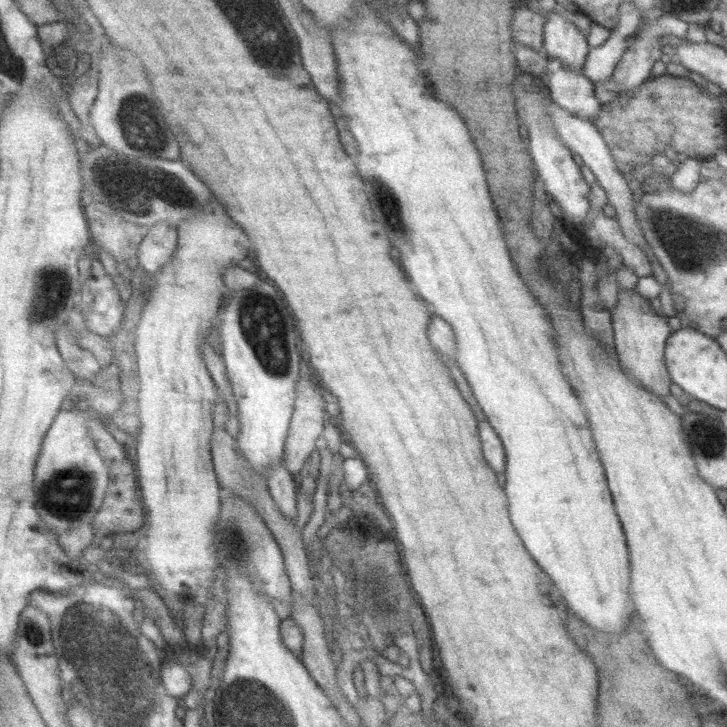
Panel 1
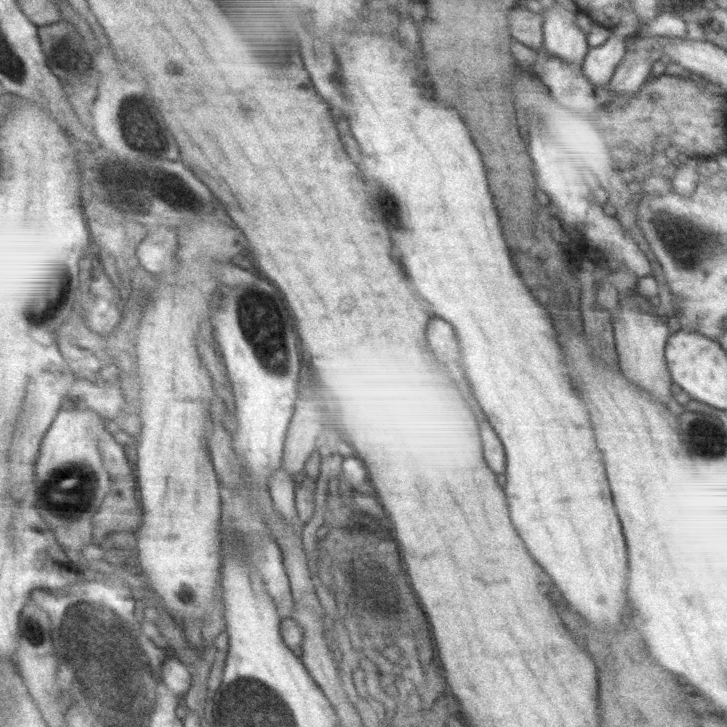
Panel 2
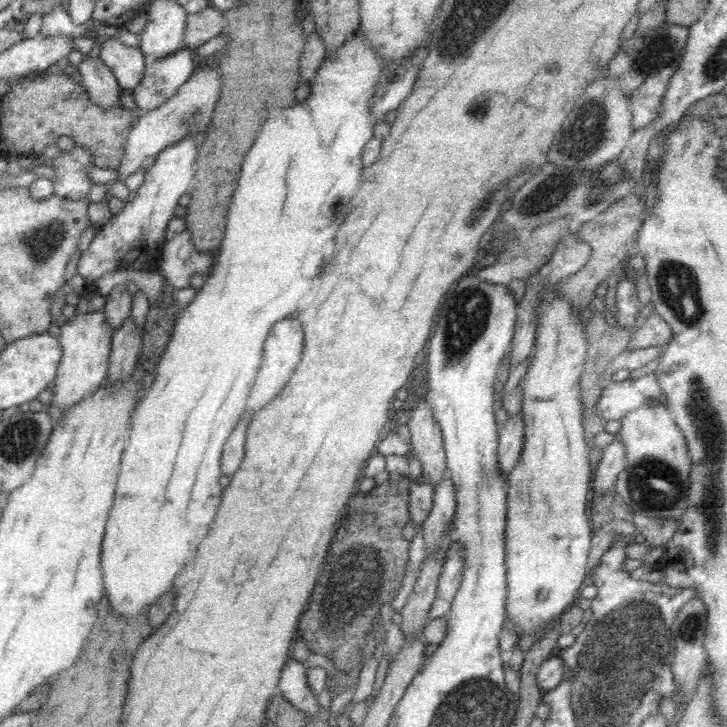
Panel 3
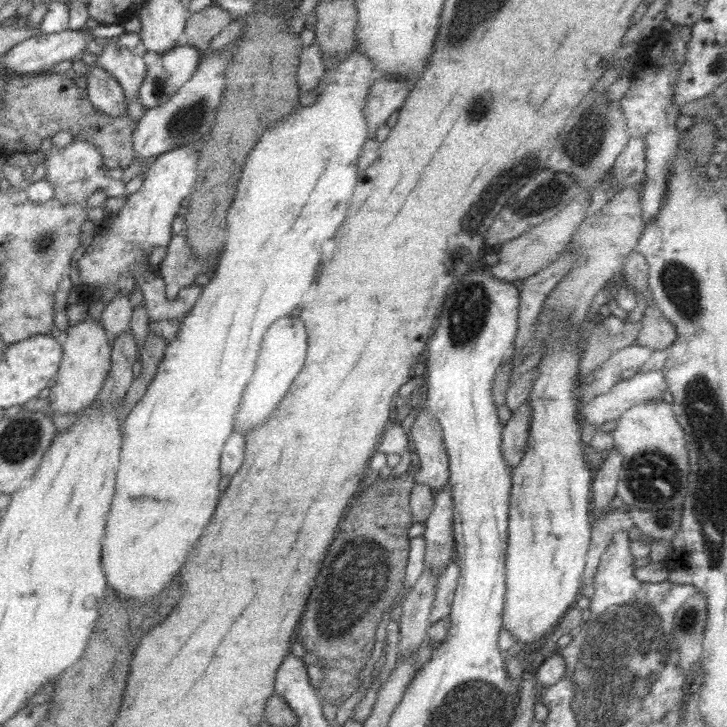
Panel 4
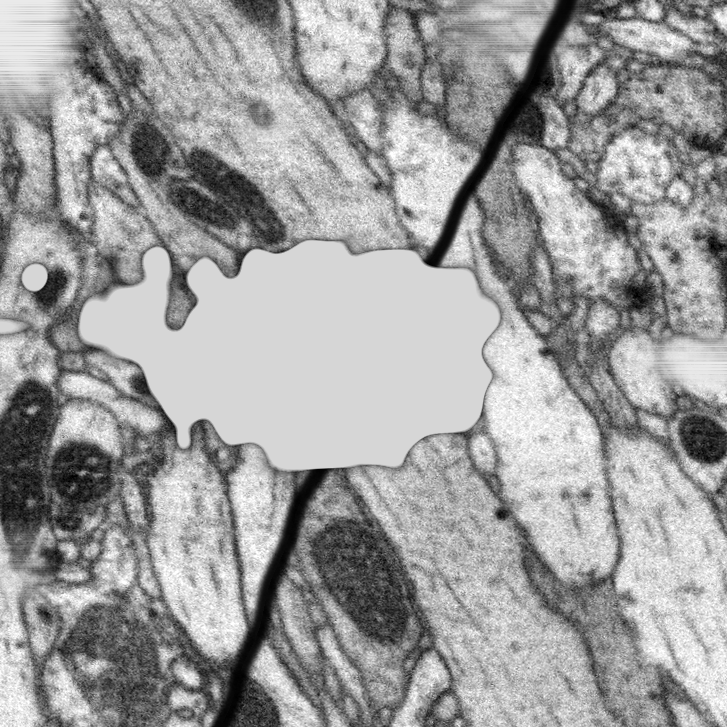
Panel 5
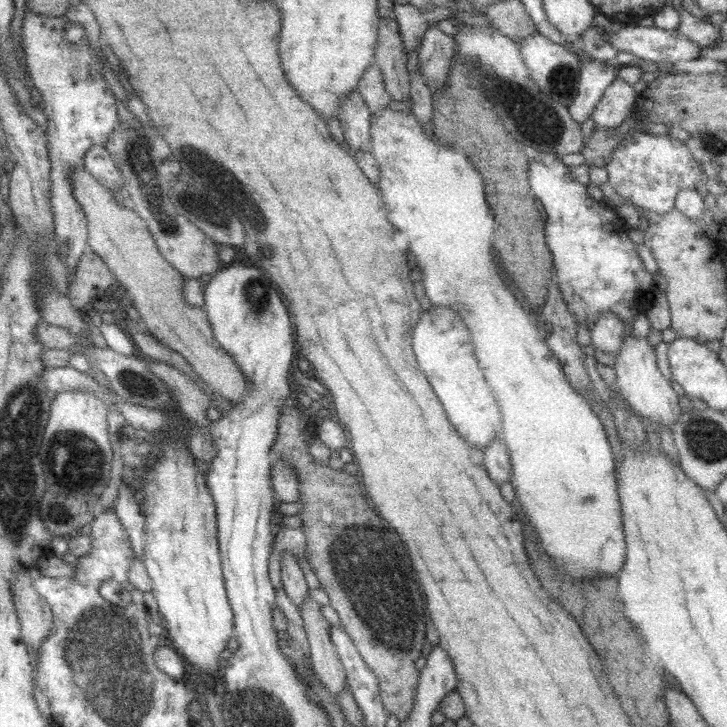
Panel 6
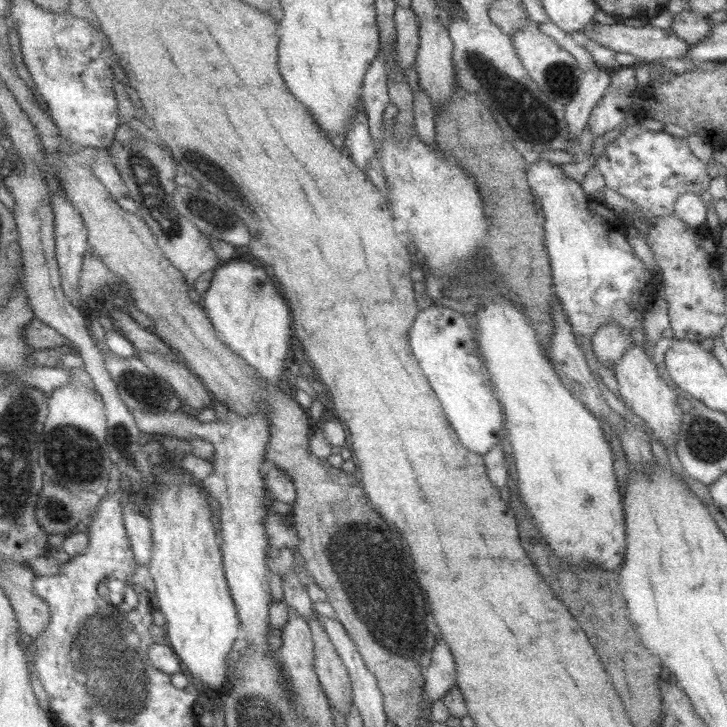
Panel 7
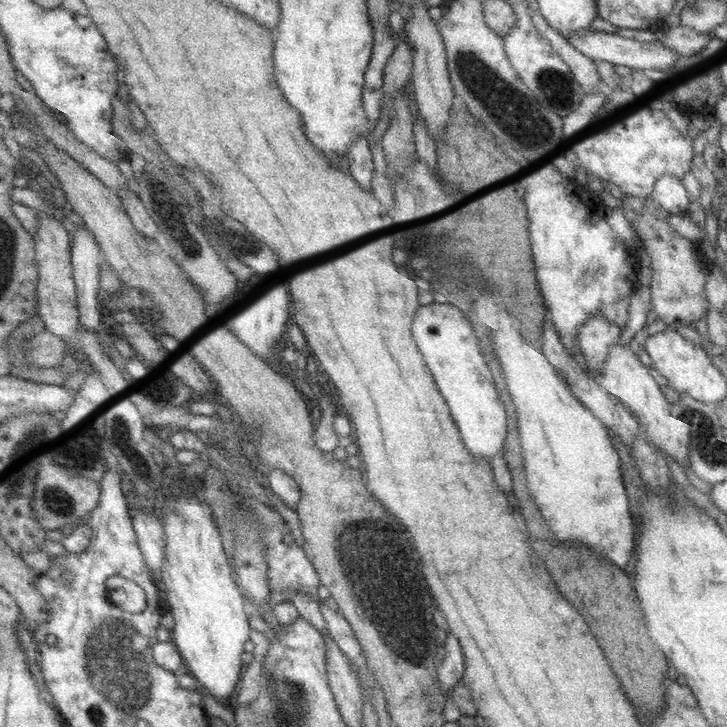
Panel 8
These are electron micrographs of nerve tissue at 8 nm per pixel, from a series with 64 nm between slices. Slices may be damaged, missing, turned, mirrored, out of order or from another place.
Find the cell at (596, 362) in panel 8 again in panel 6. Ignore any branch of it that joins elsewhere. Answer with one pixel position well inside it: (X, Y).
(608, 333)

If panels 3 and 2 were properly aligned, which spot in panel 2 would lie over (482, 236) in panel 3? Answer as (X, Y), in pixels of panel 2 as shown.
(244, 236)

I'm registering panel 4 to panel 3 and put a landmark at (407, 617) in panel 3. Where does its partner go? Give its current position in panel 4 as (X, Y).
(407, 617)

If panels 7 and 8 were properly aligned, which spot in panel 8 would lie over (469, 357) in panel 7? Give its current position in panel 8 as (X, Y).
(474, 354)

